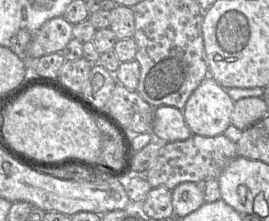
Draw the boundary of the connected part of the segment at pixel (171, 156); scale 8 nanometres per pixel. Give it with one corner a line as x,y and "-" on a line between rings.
192,134
183,141
163,143
157,160
144,176
151,188
164,186
172,191
183,182
198,183
207,178
218,178
228,163
237,156
237,144
224,134
214,137

